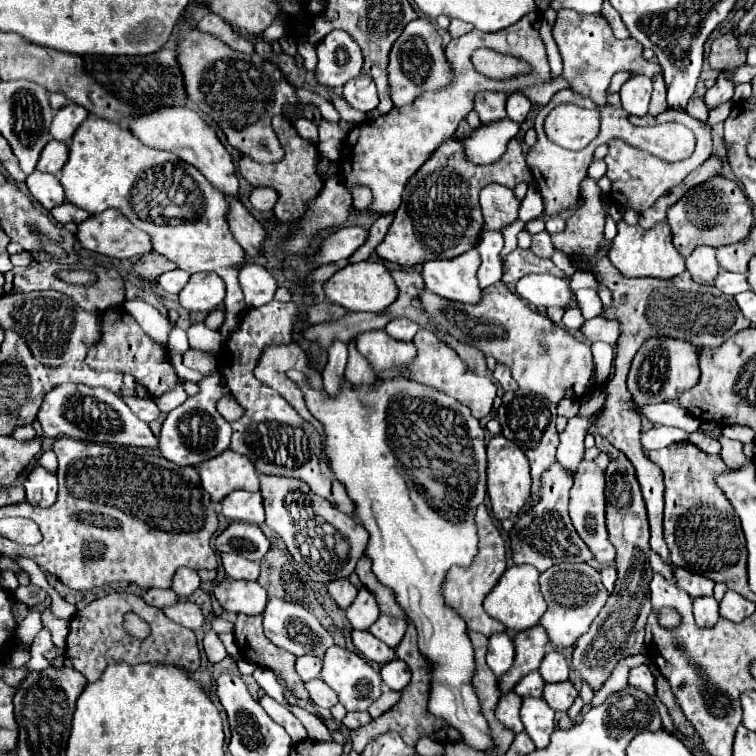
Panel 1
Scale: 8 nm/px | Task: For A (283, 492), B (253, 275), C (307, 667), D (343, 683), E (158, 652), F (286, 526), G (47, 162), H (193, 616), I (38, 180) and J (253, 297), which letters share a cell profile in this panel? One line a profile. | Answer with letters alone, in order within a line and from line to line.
A F
B J
C
D
E
G
H
I

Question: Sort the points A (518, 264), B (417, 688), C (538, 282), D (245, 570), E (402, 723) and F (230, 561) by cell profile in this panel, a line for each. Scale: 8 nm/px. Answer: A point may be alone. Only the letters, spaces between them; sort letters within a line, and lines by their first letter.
A
B E
C
D F

